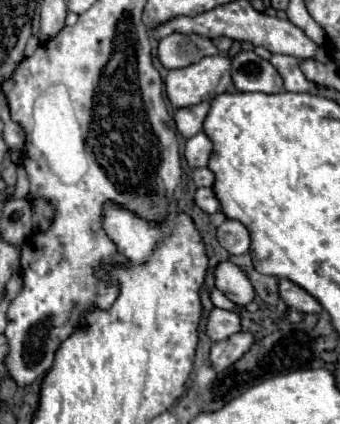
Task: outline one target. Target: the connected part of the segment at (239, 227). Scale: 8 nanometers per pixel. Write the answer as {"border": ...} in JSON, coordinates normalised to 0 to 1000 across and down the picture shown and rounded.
{"border":[[[662,517],[644,531],[638,564],[679,601],[715,601],[732,592],[732,578],[738,578],[726,535],[691,517]]]}

